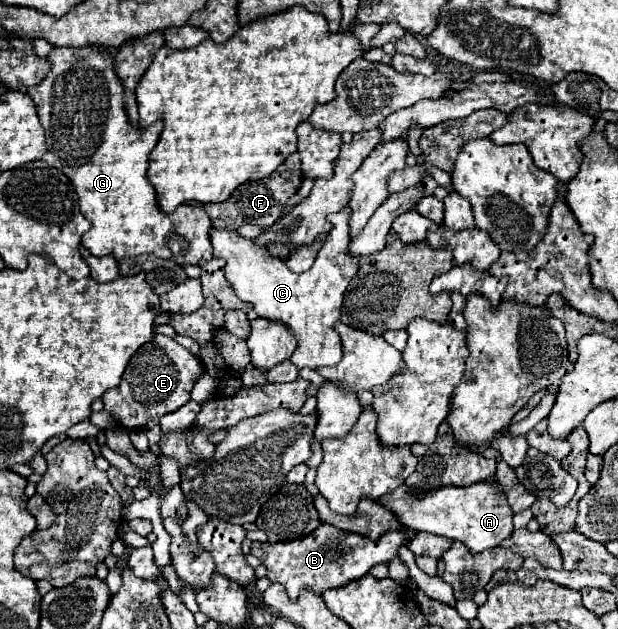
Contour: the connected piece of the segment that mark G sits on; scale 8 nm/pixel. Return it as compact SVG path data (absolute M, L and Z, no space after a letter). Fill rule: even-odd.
M55 48L49 56L53 60L53 72L45 76L45 80L27 90L37 106L37 114L45 128L45 144L47 152L43 160L53 164L75 186L79 194L81 214L91 222L91 228L83 234L81 244L93 256L113 256L115 260L139 256L139 254L155 254L157 258L177 260L177 264L201 264L201 260L211 260L211 220L203 212L201 206L181 204L173 214L165 214L157 208L156 192L147 178L147 158L155 148L161 122L141 130L133 128L127 122L127 114L123 110L123 86L113 72L113 60L107 54L101 54L99 48Z

